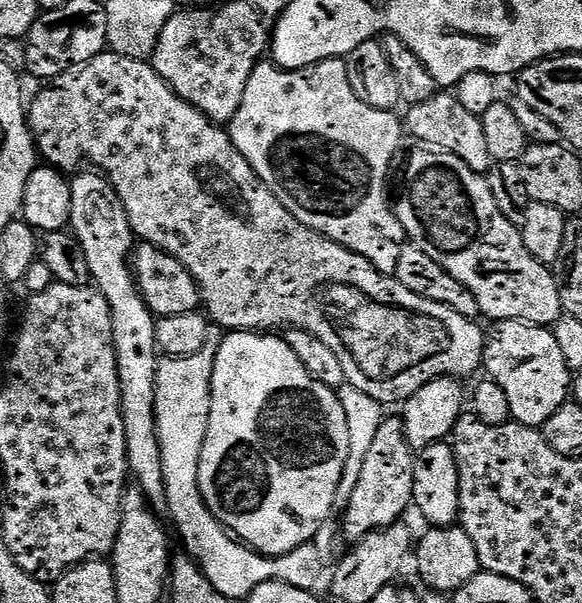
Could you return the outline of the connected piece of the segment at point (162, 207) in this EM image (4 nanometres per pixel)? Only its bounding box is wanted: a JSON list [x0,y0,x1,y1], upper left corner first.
[27,50,486,405]

